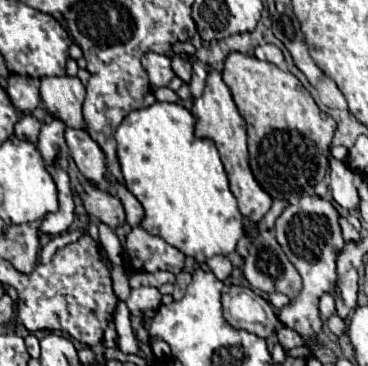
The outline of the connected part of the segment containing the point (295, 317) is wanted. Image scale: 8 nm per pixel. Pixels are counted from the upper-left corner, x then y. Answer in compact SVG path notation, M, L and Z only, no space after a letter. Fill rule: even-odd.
M301 198L299 204L289 204L275 222L277 242L283 248L285 256L297 268L303 278L303 288L295 300L279 310L279 320L301 336L309 338L323 330L323 322L319 318L319 298L323 294L333 294L335 290L335 260L341 252L345 240L339 226L339 212L329 200L321 198Z

